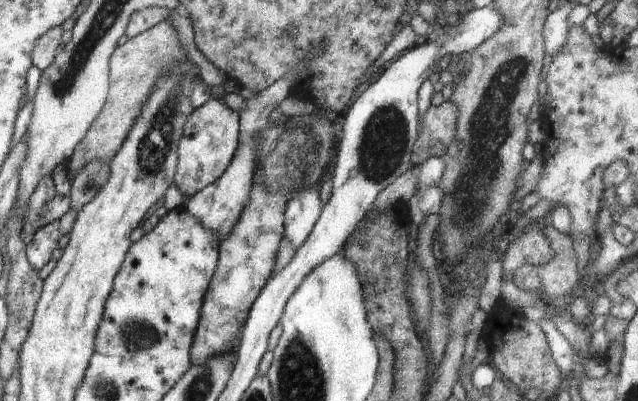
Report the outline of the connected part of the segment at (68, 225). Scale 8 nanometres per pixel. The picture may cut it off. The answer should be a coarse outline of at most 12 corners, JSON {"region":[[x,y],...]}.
{"region":[[76,210],[46,224],[25,246],[27,261],[40,271],[64,234],[76,222]]}

